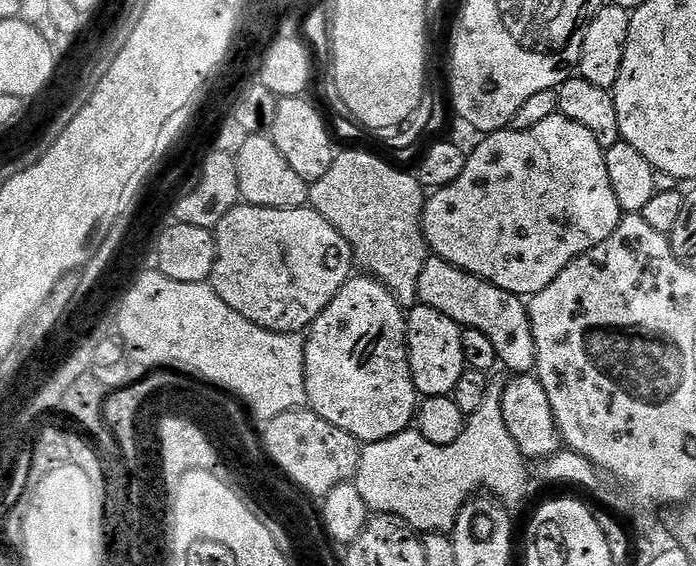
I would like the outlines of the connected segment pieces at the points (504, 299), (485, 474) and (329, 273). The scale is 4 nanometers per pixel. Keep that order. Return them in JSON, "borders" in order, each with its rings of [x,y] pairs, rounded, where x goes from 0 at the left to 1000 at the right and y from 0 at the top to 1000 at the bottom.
{"borders":[[[[625,449],[616,451],[601,484],[598,521],[605,539],[641,555],[641,562],[654,572],[698,590],[710,611],[714,638],[726,643],[731,659],[759,661],[769,652],[770,613],[764,597],[764,572],[759,567],[759,548],[749,525],[710,505],[690,488],[665,481]]],[[[703,677],[698,703],[693,703],[693,717],[687,717],[687,724],[671,737],[667,765],[649,784],[624,788],[624,781],[612,781],[612,774],[606,774],[606,767],[596,760],[573,763],[569,770],[549,779],[524,783],[517,795],[509,853],[514,859],[514,873],[520,873],[529,899],[536,906],[566,908],[603,943],[642,942],[661,898],[680,873],[694,866],[713,880],[739,875],[753,855],[756,807],[747,800],[744,781],[733,774],[733,760],[727,760],[727,746],[718,723],[720,691],[717,677]]],[[[345,357],[310,394],[307,415],[310,454],[302,489],[305,511],[316,521],[319,534],[325,534],[325,541],[330,541],[330,548],[348,555],[348,562],[353,562],[389,587],[435,588],[447,574],[448,567],[455,565],[463,555],[463,548],[468,548],[468,541],[483,525],[486,512],[491,512],[491,505],[509,481],[506,436],[500,433],[497,420],[491,420],[491,413],[486,413],[486,406],[480,406],[480,399],[474,399],[474,392],[468,392],[468,385],[463,385],[463,378],[457,378],[453,367],[447,364],[434,367],[378,367],[369,360]]]]}

